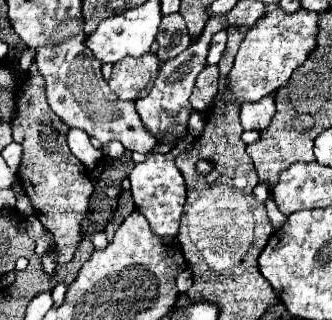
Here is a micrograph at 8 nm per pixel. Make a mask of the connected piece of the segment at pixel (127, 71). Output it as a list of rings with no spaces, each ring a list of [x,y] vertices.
[[[146,52],[144,56],[138,58],[126,56],[124,60],[114,64],[108,86],[120,100],[134,102],[148,96],[158,70],[160,70],[160,60],[156,52]]]

